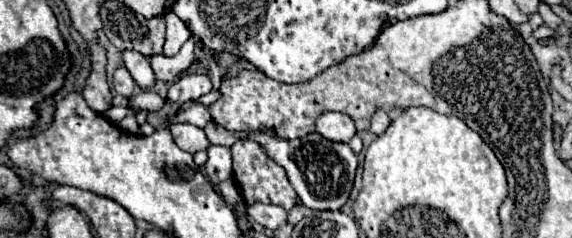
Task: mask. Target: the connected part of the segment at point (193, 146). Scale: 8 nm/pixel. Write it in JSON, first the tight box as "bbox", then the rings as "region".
{"bbox":[172,125,210,155],"region":[[[172,125],[172,135],[176,145],[192,155],[198,151],[206,151],[210,147],[206,133],[194,125]]]}

